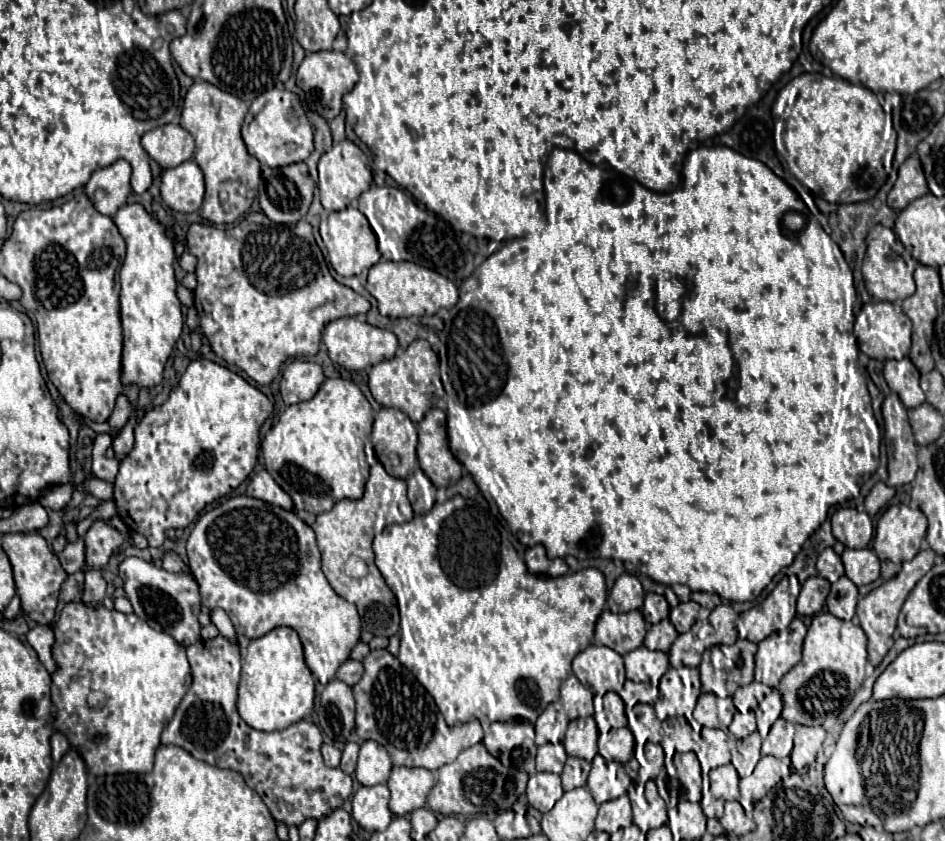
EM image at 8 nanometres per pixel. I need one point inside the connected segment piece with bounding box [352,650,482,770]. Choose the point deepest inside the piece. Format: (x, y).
(392, 707)

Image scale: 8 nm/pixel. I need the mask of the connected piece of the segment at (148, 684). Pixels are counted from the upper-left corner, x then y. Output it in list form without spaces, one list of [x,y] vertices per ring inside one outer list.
[[[82,602],[64,606],[54,634],[54,660],[58,662],[58,670],[52,674],[52,704],[58,710],[54,728],[66,734],[70,746],[82,754],[88,772],[94,776],[150,772],[154,752],[160,746],[160,732],[172,720],[176,706],[190,686],[186,648],[170,634],[148,626],[136,614],[122,614],[104,606],[94,610]]]

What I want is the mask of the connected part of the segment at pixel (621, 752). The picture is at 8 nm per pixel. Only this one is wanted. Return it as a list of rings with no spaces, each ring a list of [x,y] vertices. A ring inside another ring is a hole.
[[[628,728],[616,730],[616,740],[614,740],[614,744],[610,742],[610,748],[606,744],[606,750],[612,756],[612,760],[616,760],[616,762],[624,760],[622,764],[626,764],[632,758],[632,754],[634,754],[634,736],[632,736],[632,732]]]

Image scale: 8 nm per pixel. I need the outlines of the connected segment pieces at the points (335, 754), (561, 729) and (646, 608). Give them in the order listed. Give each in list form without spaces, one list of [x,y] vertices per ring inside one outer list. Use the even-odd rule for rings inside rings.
[[[324,744],[324,746],[322,746],[322,756],[324,756],[326,766],[332,766],[332,768],[340,766],[340,756],[342,756],[342,752],[340,752],[338,748]]]
[[[560,697],[556,702],[552,702],[536,720],[536,744],[546,744],[546,742],[562,742],[568,724],[572,718],[568,712],[562,708]]]
[[[646,594],[644,596],[642,614],[648,624],[656,624],[656,622],[668,618],[668,612],[670,612],[670,606],[664,596],[660,596],[660,594]]]

